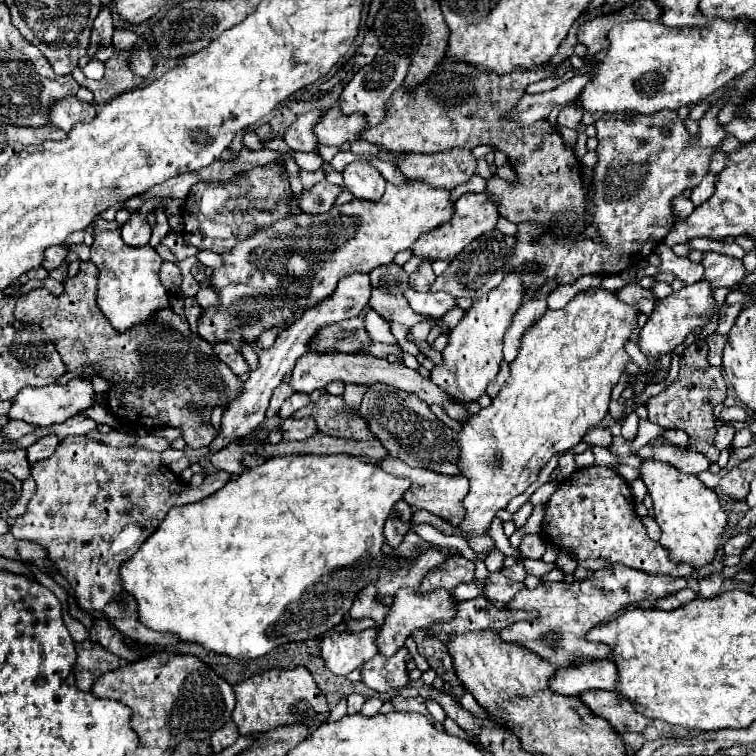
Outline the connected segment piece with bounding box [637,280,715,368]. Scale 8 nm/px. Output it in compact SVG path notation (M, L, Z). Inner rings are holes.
M699 282L699 284L693 284L693 286L683 286L681 290L669 294L667 298L663 300L657 300L647 324L643 326L643 330L639 332L639 350L647 356L649 360L649 366L655 368L657 360L663 356L663 354L669 354L673 352L679 344L683 344L685 336L693 330L693 328L699 328L699 326L705 326L709 320L711 320L711 314L715 312L715 298L713 298L713 290L709 288L707 282Z

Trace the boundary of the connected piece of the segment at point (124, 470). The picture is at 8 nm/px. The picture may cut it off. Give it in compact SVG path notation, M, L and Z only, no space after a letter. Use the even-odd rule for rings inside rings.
M67 436L65 440L61 440L53 456L33 464L31 476L37 482L37 490L27 504L27 512L15 520L11 534L17 540L29 540L29 542L41 544L47 550L57 570L73 586L77 602L83 610L103 610L103 606L109 600L119 598L121 562L133 556L137 548L145 542L145 538L155 532L155 528L163 522L169 508L199 502L215 494L221 486L229 482L229 474L223 470L217 470L215 474L207 474L201 486L193 488L179 476L171 474L167 466L163 466L161 454L157 452L149 452L133 446L113 448L113 446L89 440L87 436Z

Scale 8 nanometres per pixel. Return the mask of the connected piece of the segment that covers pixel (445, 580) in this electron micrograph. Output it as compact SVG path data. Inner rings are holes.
M451 556L447 558L439 568L435 568L433 572L429 572L425 578L423 578L423 584L421 584L421 592L427 592L427 590L437 590L437 588L445 588L445 590L453 590L457 584L461 582L471 582L473 580L473 572L467 572L469 568L475 570L475 564L471 560L467 560L463 556ZM455 560L461 560L461 562L455 562ZM459 564L465 564L465 568L461 568Z

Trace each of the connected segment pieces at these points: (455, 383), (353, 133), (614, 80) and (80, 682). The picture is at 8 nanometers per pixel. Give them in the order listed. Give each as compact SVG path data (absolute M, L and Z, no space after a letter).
M511 272L509 276L505 274L503 282L495 290L485 294L479 302L475 302L467 310L463 320L449 332L449 344L441 352L443 362L431 370L429 380L457 402L469 404L483 396L489 382L499 374L499 366L503 360L503 334L509 328L511 318L521 306L523 298L525 292L521 276L517 276L517 272Z
M333 106L313 126L313 134L317 136L319 144L341 146L343 142L357 140L363 132L363 126L365 126L365 116L363 114L343 116L339 106Z
M721 18L709 20L709 26L705 28L669 28L661 22L647 22L647 20L631 20L617 24L611 28L607 36L609 48L605 58L589 70L591 78L577 96L577 106L583 112L653 114L663 108L677 110L691 102L699 102L753 66L755 36L747 32L749 26L751 26L749 20L721 20Z
M79 642L75 644L77 650L77 662L75 662L75 684L77 688L89 692L93 682L109 672L109 670L117 670L119 658L109 654L103 646L93 644L93 642Z

